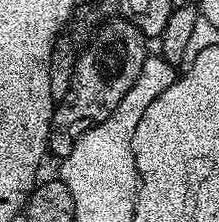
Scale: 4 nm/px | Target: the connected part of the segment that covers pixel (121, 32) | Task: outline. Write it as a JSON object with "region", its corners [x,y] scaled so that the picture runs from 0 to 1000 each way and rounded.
{"region":[[[571,77],[534,81],[502,90],[525,99],[489,95],[452,117],[425,167],[379,203],[397,207],[370,212],[329,378],[301,428],[260,446],[219,644],[224,689],[251,694],[251,716],[301,712],[311,685],[329,685],[338,635],[384,590],[511,523],[511,505],[530,505],[530,468],[566,450],[584,396],[603,396],[603,378],[621,378],[621,342],[639,342],[676,239],[671,176],[607,99]]]}

